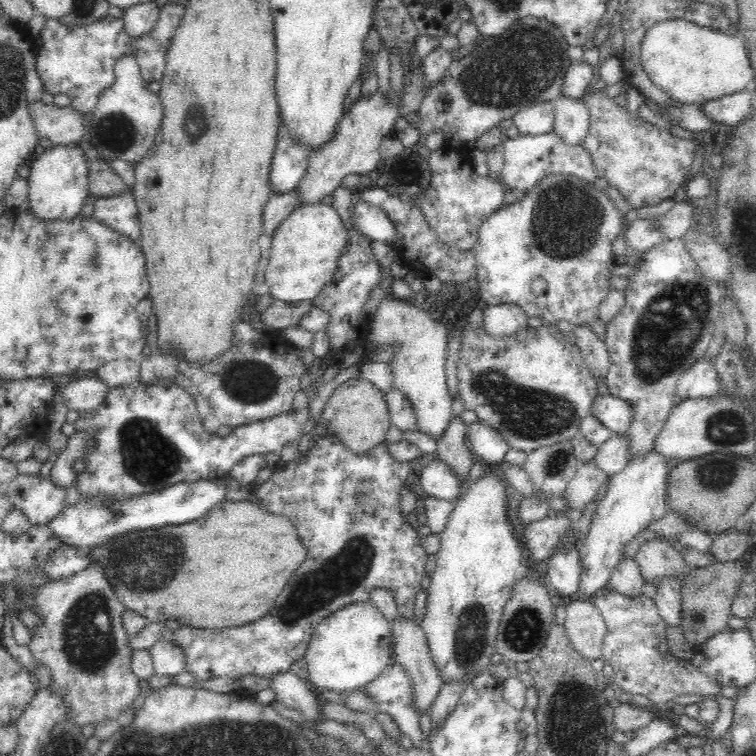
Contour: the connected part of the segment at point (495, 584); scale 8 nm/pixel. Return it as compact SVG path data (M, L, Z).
M492 472L481 477L477 482L472 482L471 485L468 486L468 490L454 500L454 508L449 514L446 526L444 527L444 530L439 533L441 544L436 554L436 571L434 572L434 575L431 576L430 588L427 590L427 610L420 626L425 630L431 658L438 669L439 675L443 678L443 682L456 682L456 680L468 683L472 682L472 680L480 674L480 670L482 670L484 666L489 666L491 664L491 657L494 654L497 654L495 647L500 620L503 616L504 606L506 606L508 600L511 598L513 587L518 581L516 579L516 570L518 570L518 567L522 564L523 558L523 551L520 548L518 539L514 536L513 527L508 521L505 505L505 489L506 486L504 486L504 483Z

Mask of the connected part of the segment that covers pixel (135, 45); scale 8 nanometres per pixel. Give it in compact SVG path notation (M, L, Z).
M167 2L161 7L156 26L138 38L128 36L123 29L123 20L110 15L86 26L67 26L58 19L48 19L40 34L42 47L36 52L36 71L45 91L52 95L68 95L69 107L76 113L88 114L96 108L100 92L114 84L115 64L126 55L136 59L142 79L159 81L163 77L170 38L184 11L184 4Z

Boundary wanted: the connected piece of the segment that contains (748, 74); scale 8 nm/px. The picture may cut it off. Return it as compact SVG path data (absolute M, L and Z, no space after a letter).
M684 19L656 22L642 37L640 48L644 72L676 103L701 106L724 95L744 91L755 76L741 35L724 34Z

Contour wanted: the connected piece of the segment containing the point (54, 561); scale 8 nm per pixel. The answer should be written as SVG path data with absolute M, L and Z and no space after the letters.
M66 545L50 554L50 560L42 566L49 581L62 580L86 570L91 563L89 549L80 546Z

